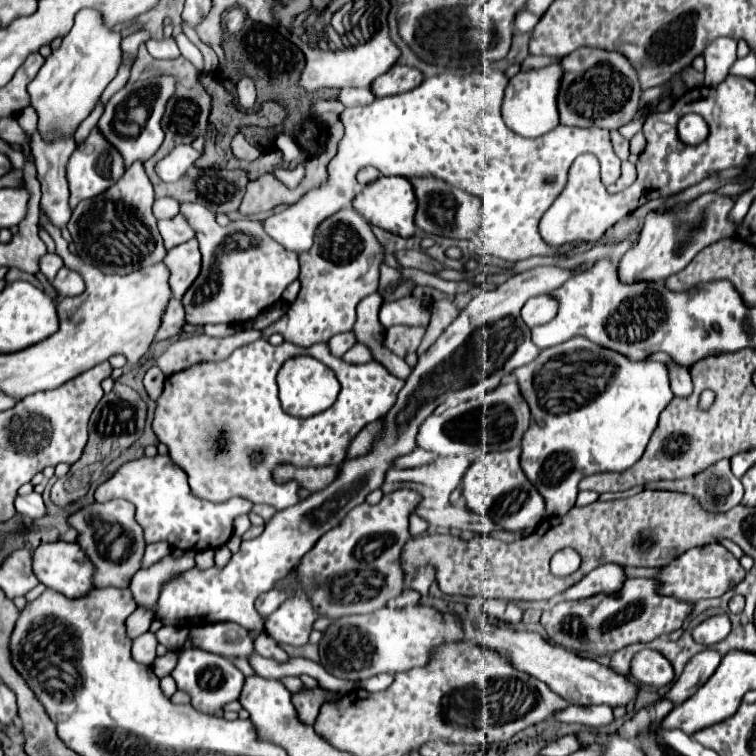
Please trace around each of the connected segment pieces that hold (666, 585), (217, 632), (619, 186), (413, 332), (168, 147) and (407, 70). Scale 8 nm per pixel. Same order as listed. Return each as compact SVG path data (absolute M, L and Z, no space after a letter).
M714 543L714 545L706 545L706 547L688 549L682 557L678 557L670 565L662 567L662 571L658 573L656 579L660 579L660 583L662 583L660 593L696 603L698 599L722 597L728 589L738 585L738 581L742 581L744 575L746 575L746 571L738 563L738 559L728 549L724 549L724 545Z
M210 623L194 627L190 629L186 641L196 649L216 653L226 659L248 659L254 653L250 633L234 623Z
M624 161L620 179L614 185L610 185L608 189L610 189L610 193L618 193L618 191L624 191L626 187L630 187L634 181L636 181L636 165L630 161Z
M406 325L390 327L386 329L384 335L384 347L390 349L400 359L404 359L408 353L414 353L418 349L420 341L426 335L426 329L428 327L406 327Z
M176 59L176 61L162 61L162 71L160 73L174 73L178 77L178 93L170 99L170 105L166 107L166 113L162 117L162 129L166 133L166 139L162 143L162 147L144 162L144 168L148 175L152 185L161 185L162 181L157 176L154 167L156 163L166 157L176 145L190 145L194 139L198 137L204 137L206 135L206 129L208 129L208 117L210 117L210 111L212 111L212 97L204 91L202 83L200 83L200 77L202 77L202 71L196 69L188 59Z
M396 63L388 73L384 73L382 77L378 77L378 81L374 81L372 93L376 97L388 97L388 95L410 91L418 87L422 81L424 81L422 71L418 71L416 67Z

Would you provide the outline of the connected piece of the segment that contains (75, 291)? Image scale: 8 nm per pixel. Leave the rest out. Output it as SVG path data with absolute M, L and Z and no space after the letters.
M62 267L52 285L60 297L72 297L72 295L80 295L84 291L82 275L70 267Z

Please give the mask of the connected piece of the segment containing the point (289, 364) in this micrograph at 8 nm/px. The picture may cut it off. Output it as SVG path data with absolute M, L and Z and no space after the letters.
M296 357L286 361L278 373L278 387L282 409L294 417L310 417L326 411L340 393L340 383L336 383L334 371L312 357Z

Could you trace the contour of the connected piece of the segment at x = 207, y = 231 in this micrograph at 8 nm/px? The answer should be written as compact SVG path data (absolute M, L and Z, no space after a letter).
M182 203L180 213L186 215L194 227L202 253L202 271L182 297L186 323L200 327L206 323L248 323L266 307L280 301L284 289L298 279L298 253L270 241L270 237L262 233L260 221L240 219L232 221L228 227L220 227L214 219L214 211L200 203Z

